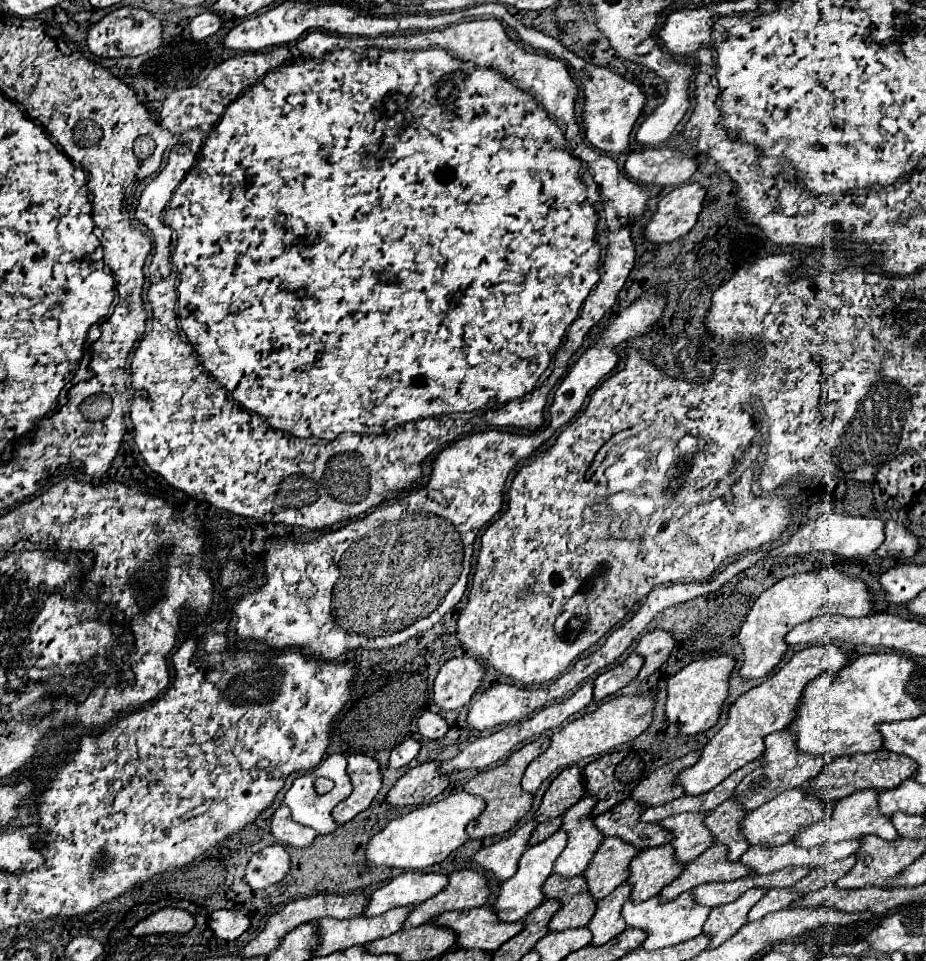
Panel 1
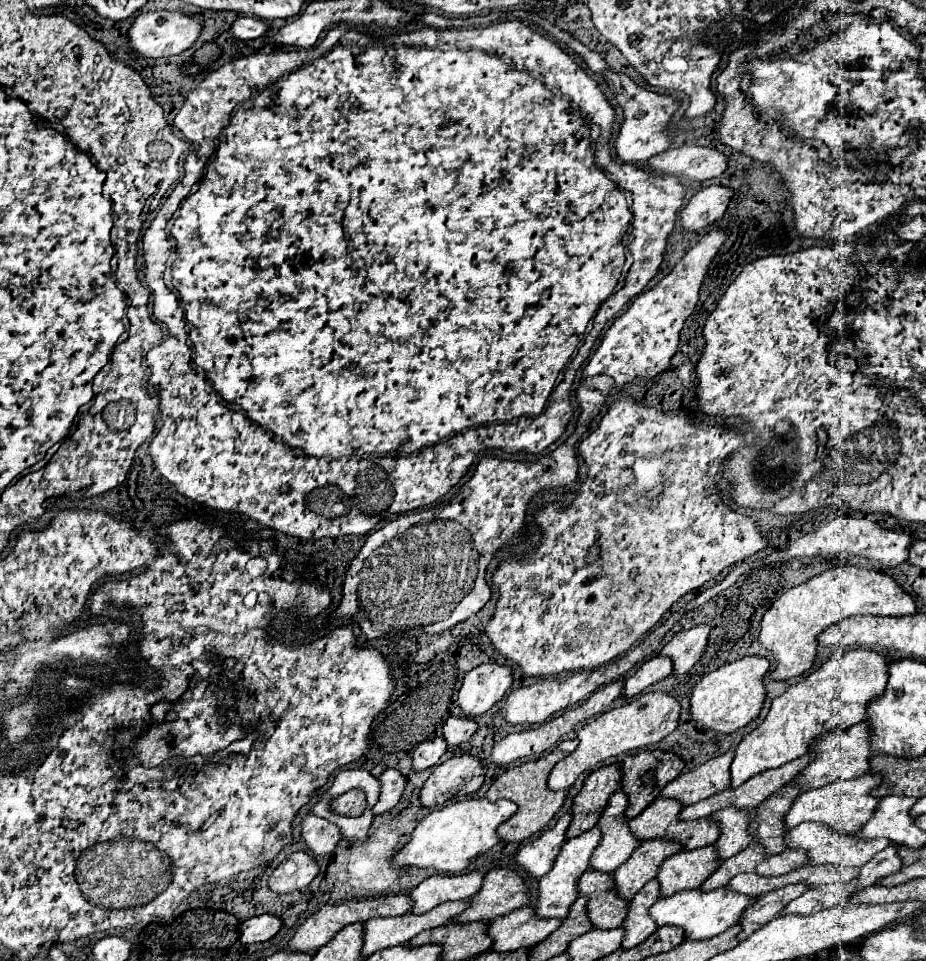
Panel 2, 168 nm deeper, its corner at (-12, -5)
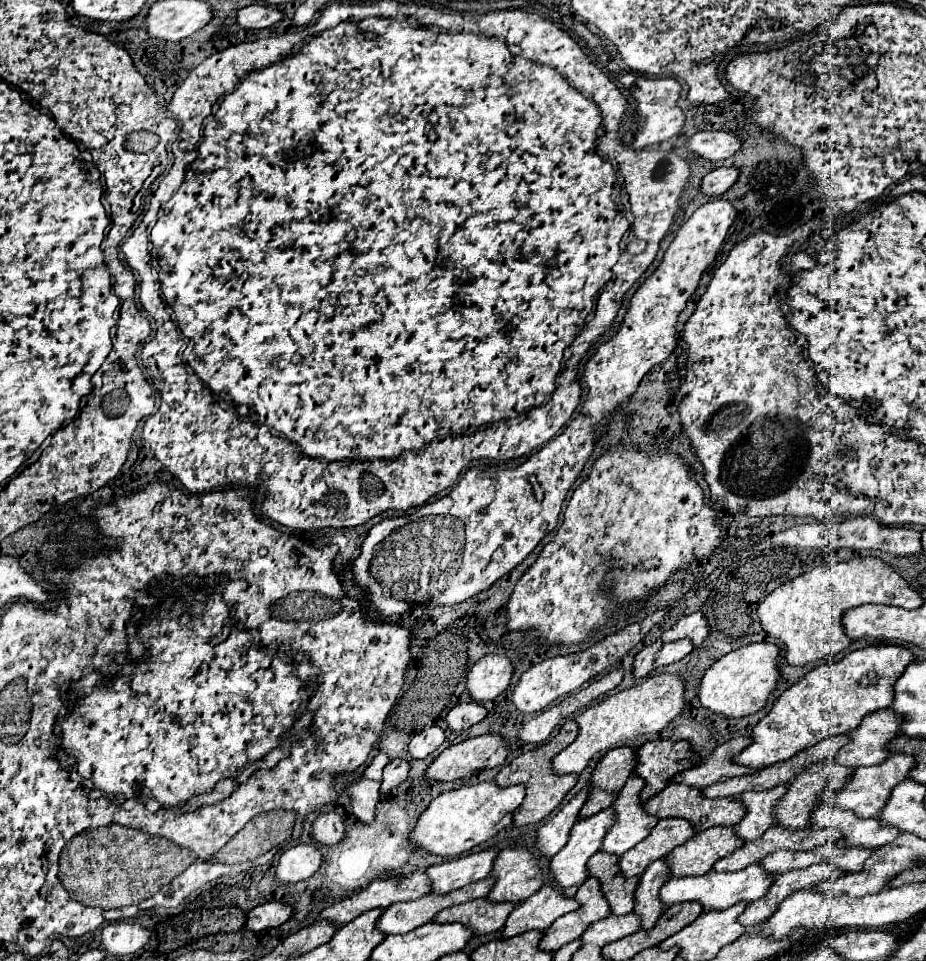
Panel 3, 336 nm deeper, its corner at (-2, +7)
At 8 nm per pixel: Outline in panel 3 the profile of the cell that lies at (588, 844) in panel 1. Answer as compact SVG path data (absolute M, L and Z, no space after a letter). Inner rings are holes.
M630 776L630 780L618 792L612 808L618 812L618 820L614 820L610 832L606 832L606 840L602 840L602 850L610 854L624 854L634 844L642 842L648 832L654 828L658 818L642 812L642 804L638 794L642 790L644 780L638 776Z

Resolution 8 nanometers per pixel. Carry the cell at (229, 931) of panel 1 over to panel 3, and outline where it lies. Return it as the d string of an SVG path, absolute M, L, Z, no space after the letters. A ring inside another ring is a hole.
M268 902L268 904L252 908L246 914L244 928L254 930L254 932L266 930L266 928L276 928L276 926L284 924L290 918L290 914L292 914L290 906L286 906L282 902Z

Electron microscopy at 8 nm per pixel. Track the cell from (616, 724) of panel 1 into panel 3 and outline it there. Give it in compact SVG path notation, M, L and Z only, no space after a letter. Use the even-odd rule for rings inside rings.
M654 674L640 684L616 692L608 698L604 698L600 704L584 710L576 716L576 724L580 726L580 732L574 740L574 744L566 746L558 756L554 756L554 772L558 774L580 774L590 758L602 750L610 750L620 740L634 738L638 734L650 734L660 732L672 718L676 718L684 708L684 684L674 674Z

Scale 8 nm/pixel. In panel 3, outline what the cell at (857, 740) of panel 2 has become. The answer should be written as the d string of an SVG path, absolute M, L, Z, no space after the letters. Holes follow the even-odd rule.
M892 710L872 712L854 732L848 734L850 744L838 752L836 762L846 768L874 766L884 762L890 756L886 744L898 736L898 724L900 716Z

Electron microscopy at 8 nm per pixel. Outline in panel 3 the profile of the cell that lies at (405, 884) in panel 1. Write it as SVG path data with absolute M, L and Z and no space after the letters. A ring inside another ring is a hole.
M482 850L476 854L460 856L450 862L428 866L426 876L430 880L430 890L432 892L436 890L434 894L446 894L450 890L486 878L492 870L492 862L496 856L498 856L496 850Z

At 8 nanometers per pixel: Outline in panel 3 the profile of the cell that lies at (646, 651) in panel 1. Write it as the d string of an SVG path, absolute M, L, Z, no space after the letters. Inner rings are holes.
M694 612L690 616L684 616L676 626L672 626L670 630L666 630L662 634L664 642L674 642L674 640L682 640L682 638L690 638L692 646L700 646L702 640L708 636L708 624L706 618L700 612Z

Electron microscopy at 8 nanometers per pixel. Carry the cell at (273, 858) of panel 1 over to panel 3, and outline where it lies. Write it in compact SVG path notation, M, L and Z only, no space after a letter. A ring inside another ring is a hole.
M298 844L280 854L276 878L280 882L300 882L310 878L322 862L320 850L314 844Z

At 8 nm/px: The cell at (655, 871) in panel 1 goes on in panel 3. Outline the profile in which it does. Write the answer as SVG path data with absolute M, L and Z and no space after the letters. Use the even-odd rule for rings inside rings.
M714 826L710 830L698 832L690 842L674 848L664 860L670 868L670 874L676 878L700 876L710 872L712 864L722 856L734 852L744 842L734 836L726 826Z

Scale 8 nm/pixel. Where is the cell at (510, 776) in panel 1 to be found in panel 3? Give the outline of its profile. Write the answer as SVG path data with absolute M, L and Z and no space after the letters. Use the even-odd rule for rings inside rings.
M568 720L560 730L558 734L548 740L546 744L542 744L540 748L536 750L530 750L526 754L520 754L516 756L510 764L506 764L498 776L494 778L494 782L498 786L514 786L514 784L522 784L526 788L526 796L524 796L524 802L520 804L518 810L514 810L514 816L512 816L512 822L516 826L526 826L526 824L536 824L540 822L542 818L546 818L558 804L560 800L566 796L566 792L576 784L576 774L570 774L570 776L558 776L552 772L552 758L562 750L566 748L568 744L574 742L574 738L578 736L578 724L574 720Z

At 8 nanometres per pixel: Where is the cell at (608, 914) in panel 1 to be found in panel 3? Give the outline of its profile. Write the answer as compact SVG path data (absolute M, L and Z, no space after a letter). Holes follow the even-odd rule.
M664 860L652 862L646 868L646 872L640 876L640 882L634 894L634 914L640 916L640 926L644 930L652 928L658 916L666 910L666 906L660 904L658 900L658 890L668 878L670 878L670 872Z

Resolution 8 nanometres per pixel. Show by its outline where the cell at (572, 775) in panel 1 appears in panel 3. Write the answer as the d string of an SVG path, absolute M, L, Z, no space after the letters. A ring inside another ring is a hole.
M622 746L608 750L596 764L592 778L590 778L590 800L586 800L582 812L578 812L578 818L584 820L612 804L612 798L618 794L618 790L628 780L630 772L636 766L634 760L634 748Z

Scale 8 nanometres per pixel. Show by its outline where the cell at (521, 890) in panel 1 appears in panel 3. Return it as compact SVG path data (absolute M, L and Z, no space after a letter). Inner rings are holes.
M606 808L586 820L578 820L578 824L574 824L574 828L570 830L570 840L566 842L566 846L554 854L550 858L550 872L554 876L554 880L560 884L560 892L564 896L574 896L578 892L578 888L582 886L582 882L588 878L588 872L586 872L586 862L592 854L596 854L602 846L602 838L606 834L606 830L612 826L614 822L614 810L612 808Z

